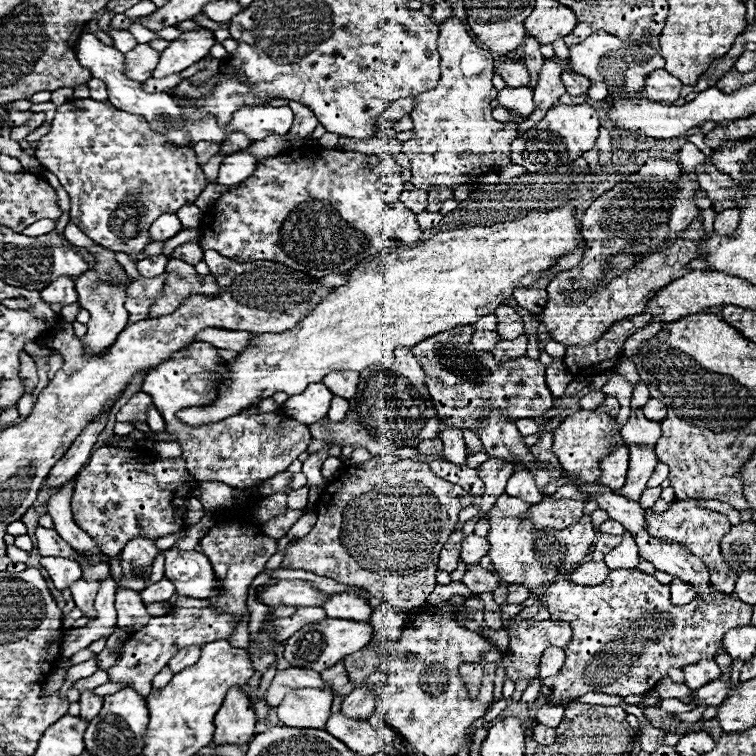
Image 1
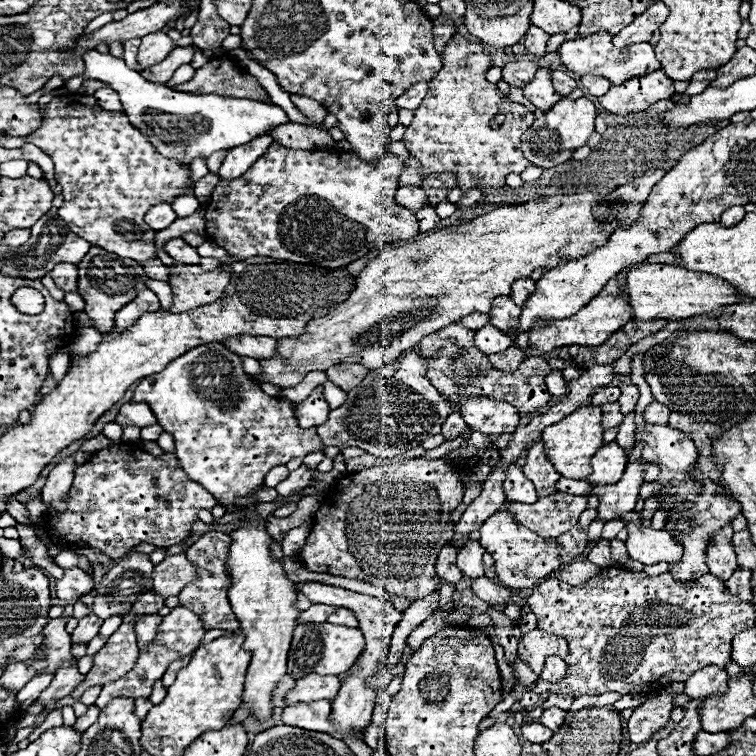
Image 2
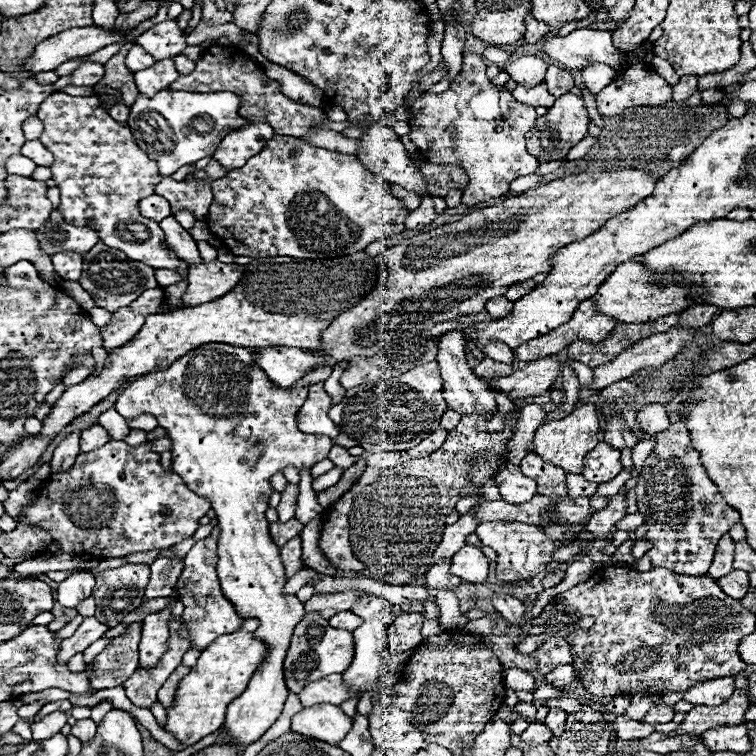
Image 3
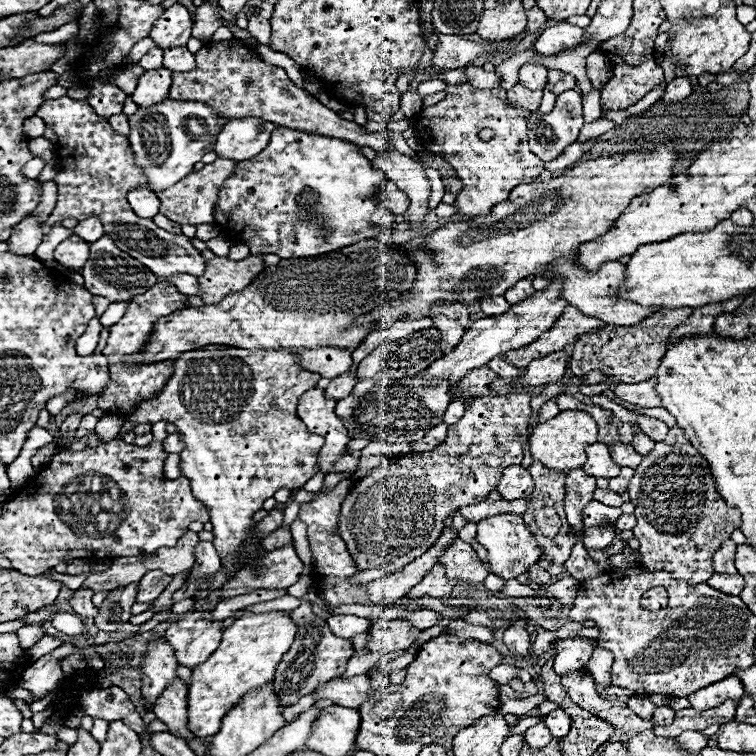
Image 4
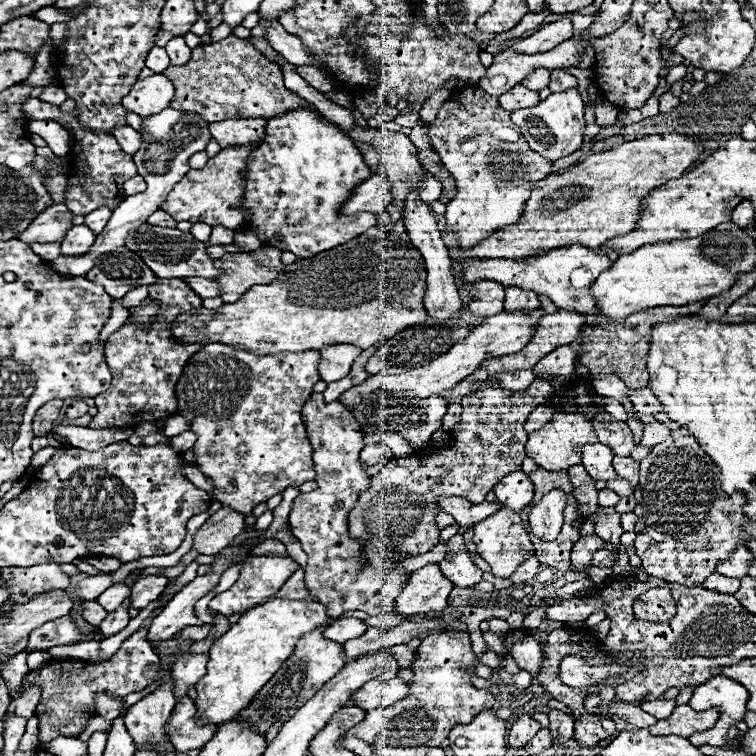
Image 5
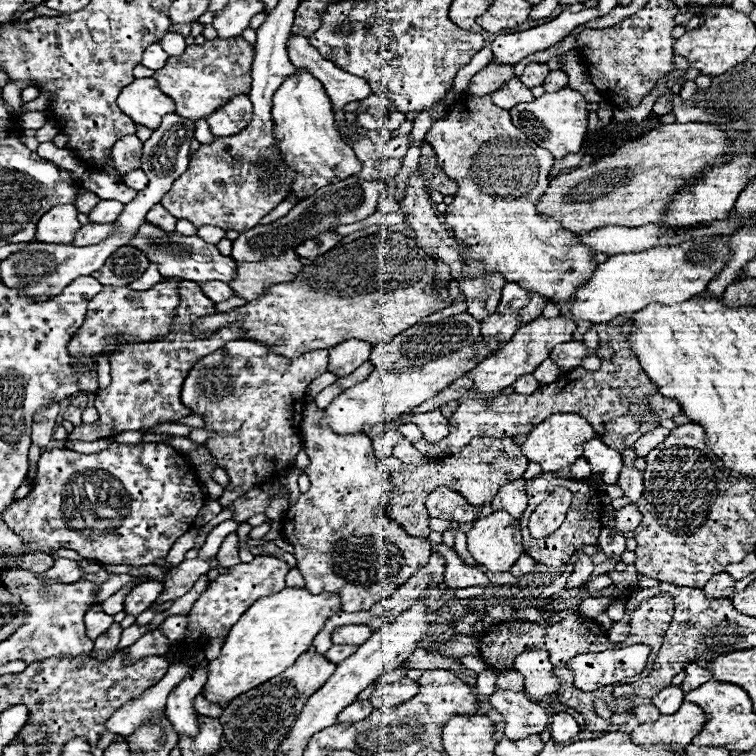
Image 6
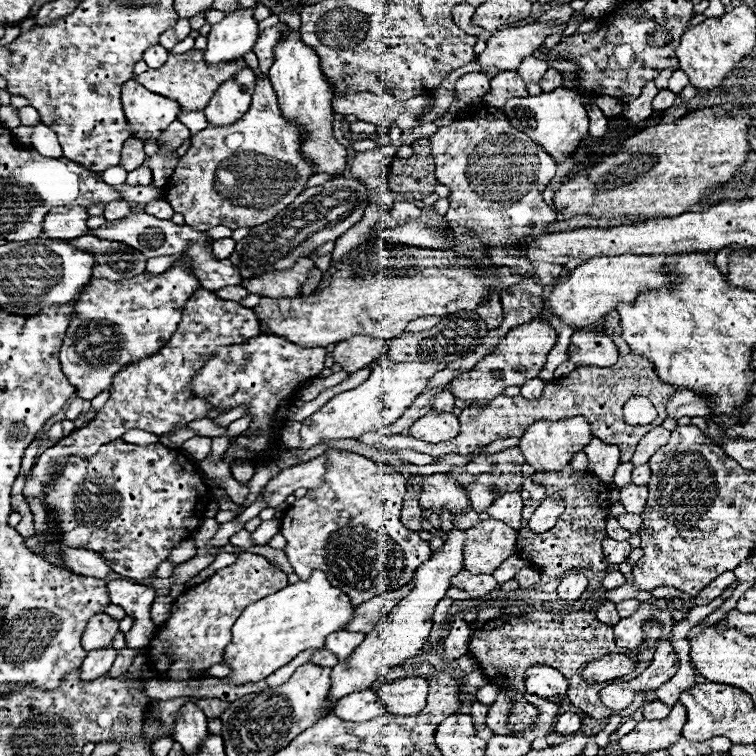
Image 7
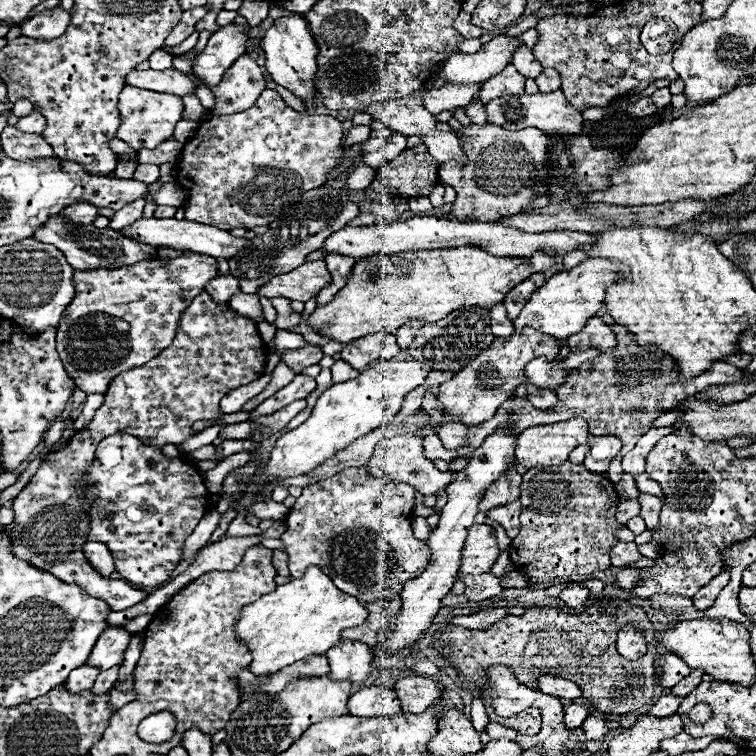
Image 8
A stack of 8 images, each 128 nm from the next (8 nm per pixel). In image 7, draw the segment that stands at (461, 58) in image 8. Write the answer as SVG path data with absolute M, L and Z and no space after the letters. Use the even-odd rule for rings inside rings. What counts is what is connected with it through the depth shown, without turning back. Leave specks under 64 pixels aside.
M536 22L518 28L502 28L486 42L486 50L478 54L474 62L482 70L492 66L498 70L516 70L524 56L532 56L542 46L546 36L556 34L560 30L562 24L558 22Z

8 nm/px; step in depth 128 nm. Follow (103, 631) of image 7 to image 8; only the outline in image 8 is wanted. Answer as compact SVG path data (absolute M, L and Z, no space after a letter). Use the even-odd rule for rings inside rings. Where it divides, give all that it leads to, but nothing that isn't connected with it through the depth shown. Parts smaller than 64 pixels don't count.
M106 628L104 634L100 634L90 658L86 660L88 666L96 666L102 672L114 666L120 666L124 662L124 650L130 644L130 632L124 628Z

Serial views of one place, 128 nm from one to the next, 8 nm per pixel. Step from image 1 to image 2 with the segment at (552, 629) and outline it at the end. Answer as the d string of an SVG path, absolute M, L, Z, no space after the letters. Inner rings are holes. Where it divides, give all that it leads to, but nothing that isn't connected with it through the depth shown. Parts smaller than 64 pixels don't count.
M540 628L530 630L522 640L520 640L520 658L524 664L528 664L536 674L542 672L544 660L548 656L566 656L568 654L568 644L564 636L556 636L550 632L544 632Z

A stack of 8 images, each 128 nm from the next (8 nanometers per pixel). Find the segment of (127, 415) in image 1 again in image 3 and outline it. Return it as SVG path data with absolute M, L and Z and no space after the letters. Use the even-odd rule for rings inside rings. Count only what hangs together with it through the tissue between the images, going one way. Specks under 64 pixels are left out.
M140 414L140 418L132 418L132 420L126 420L126 422L132 430L144 430L144 432L150 432L158 426L156 418L152 418L150 414Z

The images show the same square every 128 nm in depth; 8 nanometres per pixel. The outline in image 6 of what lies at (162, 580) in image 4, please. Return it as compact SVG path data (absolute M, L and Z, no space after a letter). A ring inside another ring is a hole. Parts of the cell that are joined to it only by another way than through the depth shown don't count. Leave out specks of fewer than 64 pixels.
M142 582L142 584L136 584L128 594L126 594L126 600L124 600L124 610L126 614L138 618L144 610L148 610L156 598L160 596L162 592L162 582Z

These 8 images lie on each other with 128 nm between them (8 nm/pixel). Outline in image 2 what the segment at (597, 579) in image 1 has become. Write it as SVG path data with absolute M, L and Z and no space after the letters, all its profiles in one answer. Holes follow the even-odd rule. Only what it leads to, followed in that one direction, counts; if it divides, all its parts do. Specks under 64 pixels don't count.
M586 560L586 562L572 562L572 564L564 566L564 570L560 570L560 572L556 574L556 578L562 580L562 582L568 582L568 584L580 584L580 582L584 582L586 578L596 576L598 572L600 572L600 568Z

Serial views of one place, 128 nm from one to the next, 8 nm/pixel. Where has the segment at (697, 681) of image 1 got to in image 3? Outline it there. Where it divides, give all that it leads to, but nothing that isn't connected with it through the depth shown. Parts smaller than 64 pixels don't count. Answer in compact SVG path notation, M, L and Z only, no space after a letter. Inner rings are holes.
M714 678L712 682L702 682L700 686L692 686L684 694L684 700L702 706L720 706L734 692L734 678Z

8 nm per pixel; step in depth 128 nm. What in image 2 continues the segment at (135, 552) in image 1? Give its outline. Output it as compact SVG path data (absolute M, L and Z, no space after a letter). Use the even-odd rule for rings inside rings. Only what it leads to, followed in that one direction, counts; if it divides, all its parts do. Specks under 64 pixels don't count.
M132 554L112 566L94 588L94 614L102 620L120 616L140 594L152 590L152 570L148 554Z

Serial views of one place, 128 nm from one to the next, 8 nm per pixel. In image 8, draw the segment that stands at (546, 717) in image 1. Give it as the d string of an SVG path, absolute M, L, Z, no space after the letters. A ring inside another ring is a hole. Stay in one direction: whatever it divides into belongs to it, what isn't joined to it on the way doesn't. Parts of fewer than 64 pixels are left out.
M572 704L566 708L566 716L564 722L568 728L580 728L582 722L590 716L590 708L582 706L582 704Z

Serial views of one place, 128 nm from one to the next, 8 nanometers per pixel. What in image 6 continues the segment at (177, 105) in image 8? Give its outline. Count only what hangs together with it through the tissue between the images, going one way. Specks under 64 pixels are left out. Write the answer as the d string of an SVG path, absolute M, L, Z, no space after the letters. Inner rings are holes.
M136 78L118 94L120 110L136 124L156 130L166 114L174 112L172 98L164 98L152 78Z

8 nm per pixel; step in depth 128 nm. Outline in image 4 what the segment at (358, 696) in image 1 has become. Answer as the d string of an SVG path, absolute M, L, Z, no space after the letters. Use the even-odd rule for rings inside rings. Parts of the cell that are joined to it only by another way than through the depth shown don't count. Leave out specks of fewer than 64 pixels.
M376 620L372 624L366 650L370 652L396 652L408 650L418 640L420 630L410 626L406 620Z

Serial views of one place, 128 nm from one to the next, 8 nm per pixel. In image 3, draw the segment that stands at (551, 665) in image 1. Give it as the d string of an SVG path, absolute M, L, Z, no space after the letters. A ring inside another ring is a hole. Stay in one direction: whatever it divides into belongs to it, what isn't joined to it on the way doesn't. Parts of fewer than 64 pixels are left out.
M572 664L556 666L556 670L546 674L546 682L552 684L554 688L570 688L576 684L576 680L578 680L578 674L576 674Z

